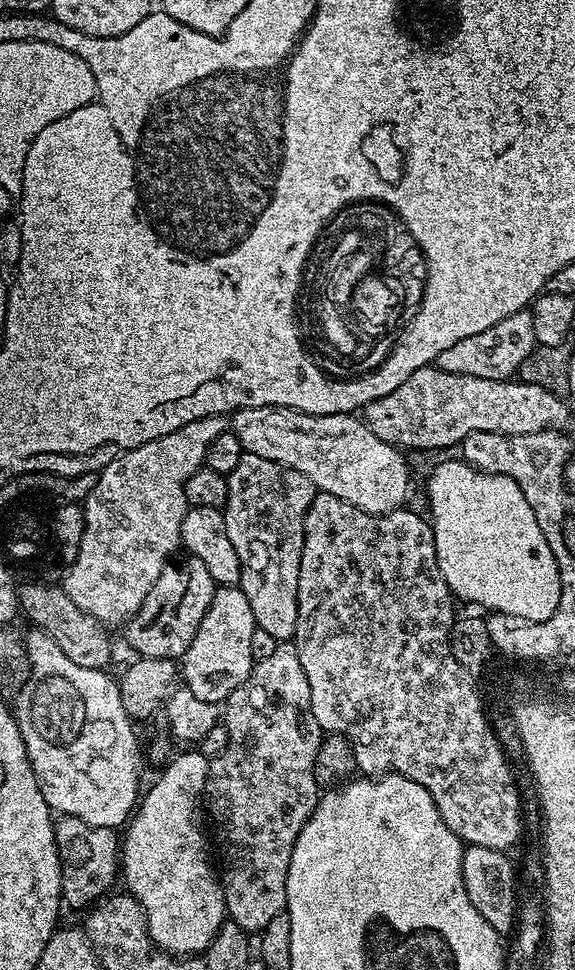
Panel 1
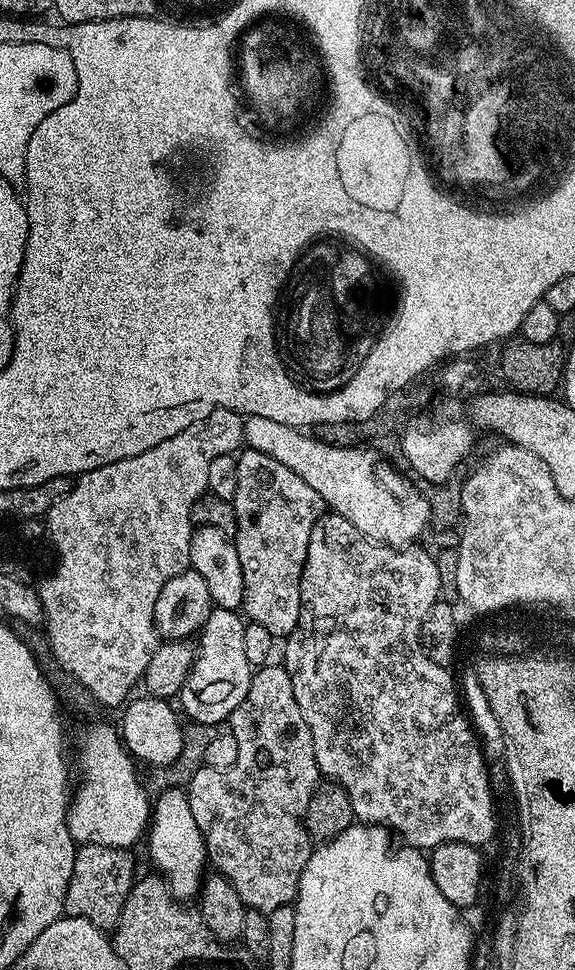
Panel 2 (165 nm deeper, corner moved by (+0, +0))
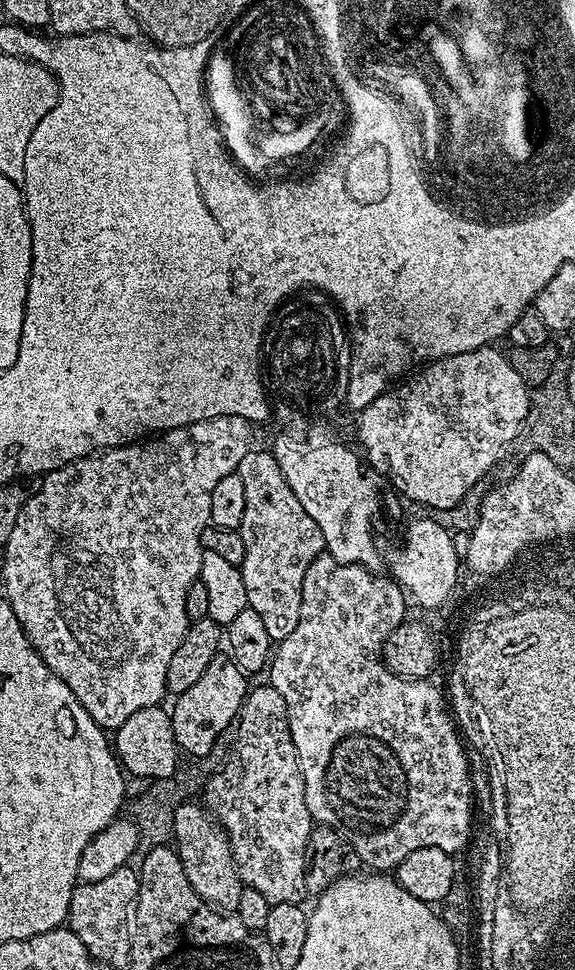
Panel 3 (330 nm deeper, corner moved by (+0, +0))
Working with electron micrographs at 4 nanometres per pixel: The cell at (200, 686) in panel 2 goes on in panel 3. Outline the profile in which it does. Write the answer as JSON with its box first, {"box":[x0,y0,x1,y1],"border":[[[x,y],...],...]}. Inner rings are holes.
{"box":[170,655,250,758],"border":[[[217,655],[210,666],[206,666],[206,674],[190,686],[190,690],[179,693],[175,697],[176,705],[170,708],[174,738],[179,751],[188,758],[210,754],[210,746],[218,742],[218,738],[226,729],[233,727],[239,717],[244,698],[250,691],[249,677],[227,655]]]}

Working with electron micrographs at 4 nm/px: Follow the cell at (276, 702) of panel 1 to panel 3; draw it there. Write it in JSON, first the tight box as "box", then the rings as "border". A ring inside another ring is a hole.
{"box":[202,682,314,904],"border":[[[263,682],[251,689],[244,698],[244,704],[240,708],[238,723],[235,725],[236,741],[232,747],[232,752],[219,772],[213,774],[208,779],[208,783],[202,789],[202,803],[216,820],[224,828],[224,833],[228,835],[228,841],[232,844],[232,857],[236,863],[236,869],[240,875],[240,880],[245,886],[258,890],[258,894],[263,894],[268,903],[273,904],[299,904],[305,903],[304,896],[309,895],[308,887],[304,884],[304,874],[306,871],[306,857],[308,855],[308,839],[314,827],[314,821],[310,810],[306,806],[306,790],[304,789],[304,779],[300,769],[300,760],[296,757],[294,750],[294,738],[290,734],[290,722],[288,721],[288,711],[286,710],[286,698],[278,694],[278,690],[272,687],[271,683]]]}

